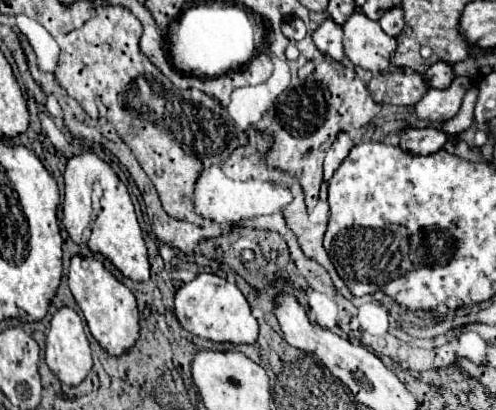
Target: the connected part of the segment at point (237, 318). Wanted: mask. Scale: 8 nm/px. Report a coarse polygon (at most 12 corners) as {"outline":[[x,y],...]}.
{"outline":[[201,272],[175,292],[181,326],[199,338],[253,344],[245,296]]}

